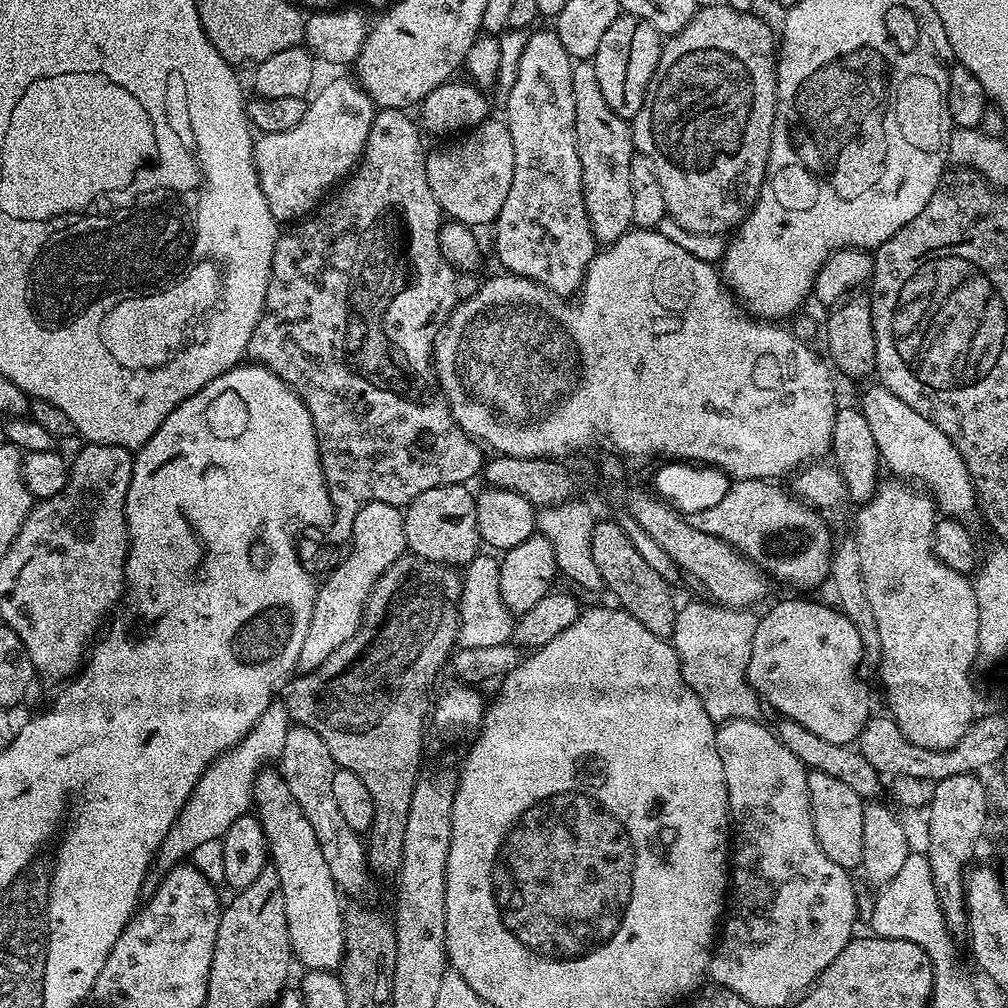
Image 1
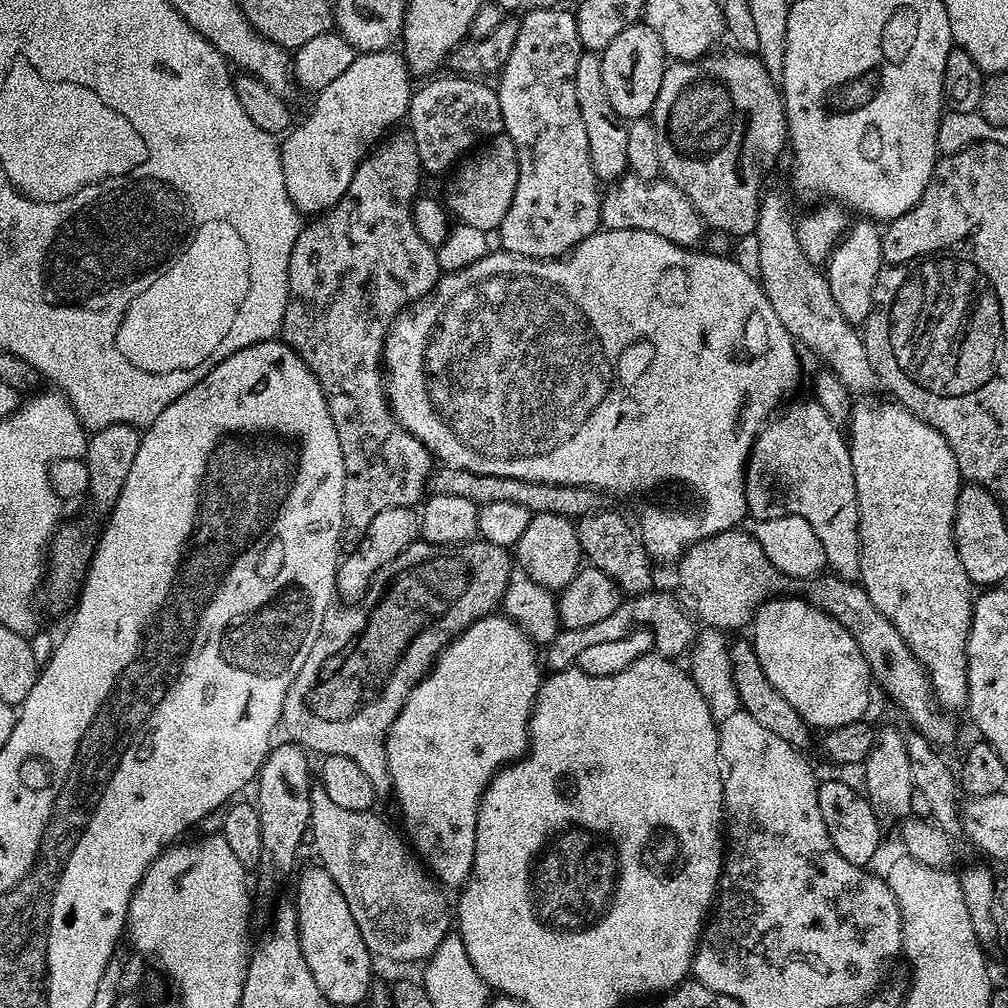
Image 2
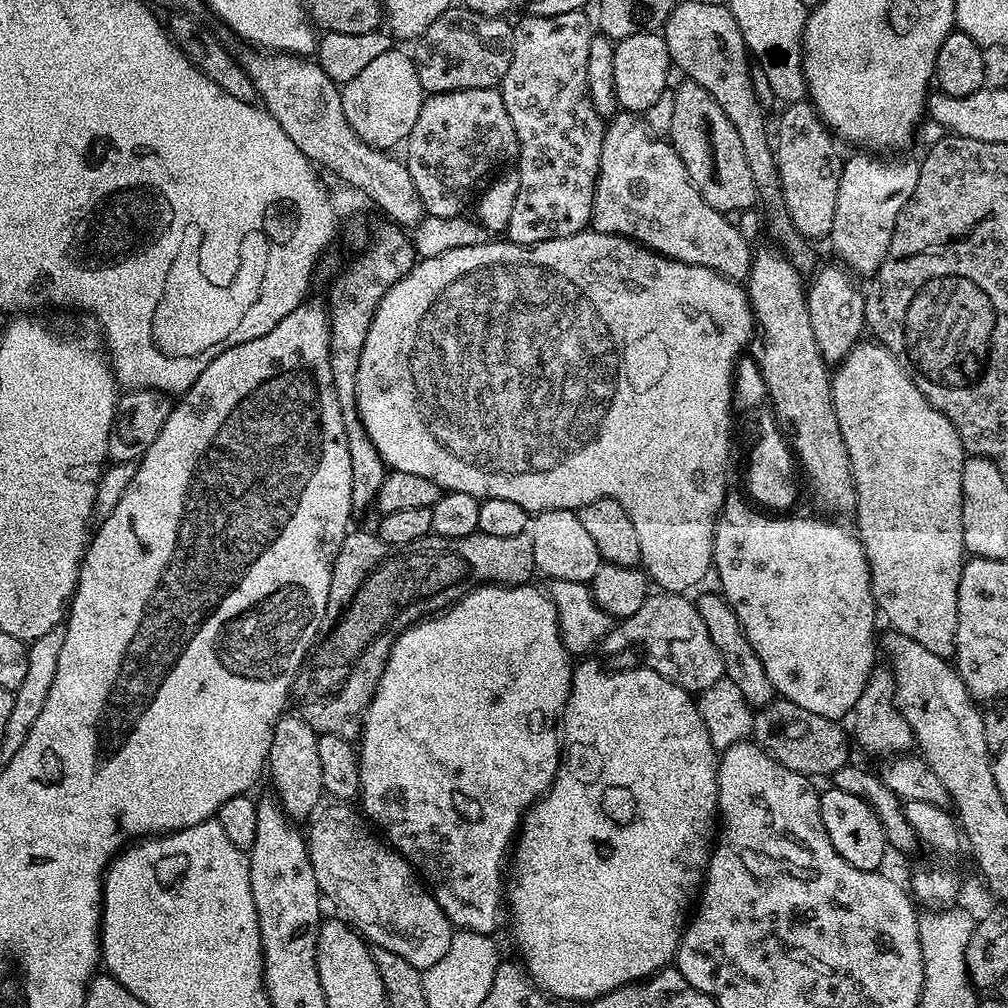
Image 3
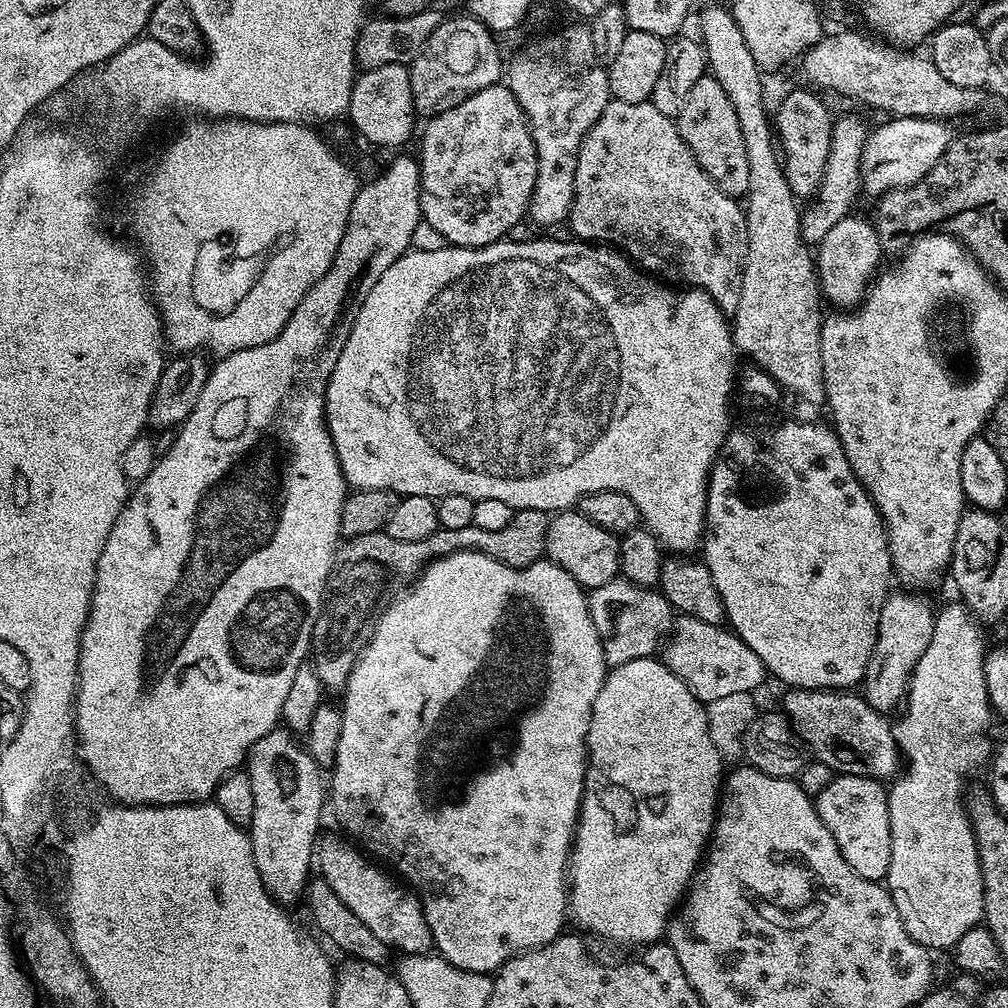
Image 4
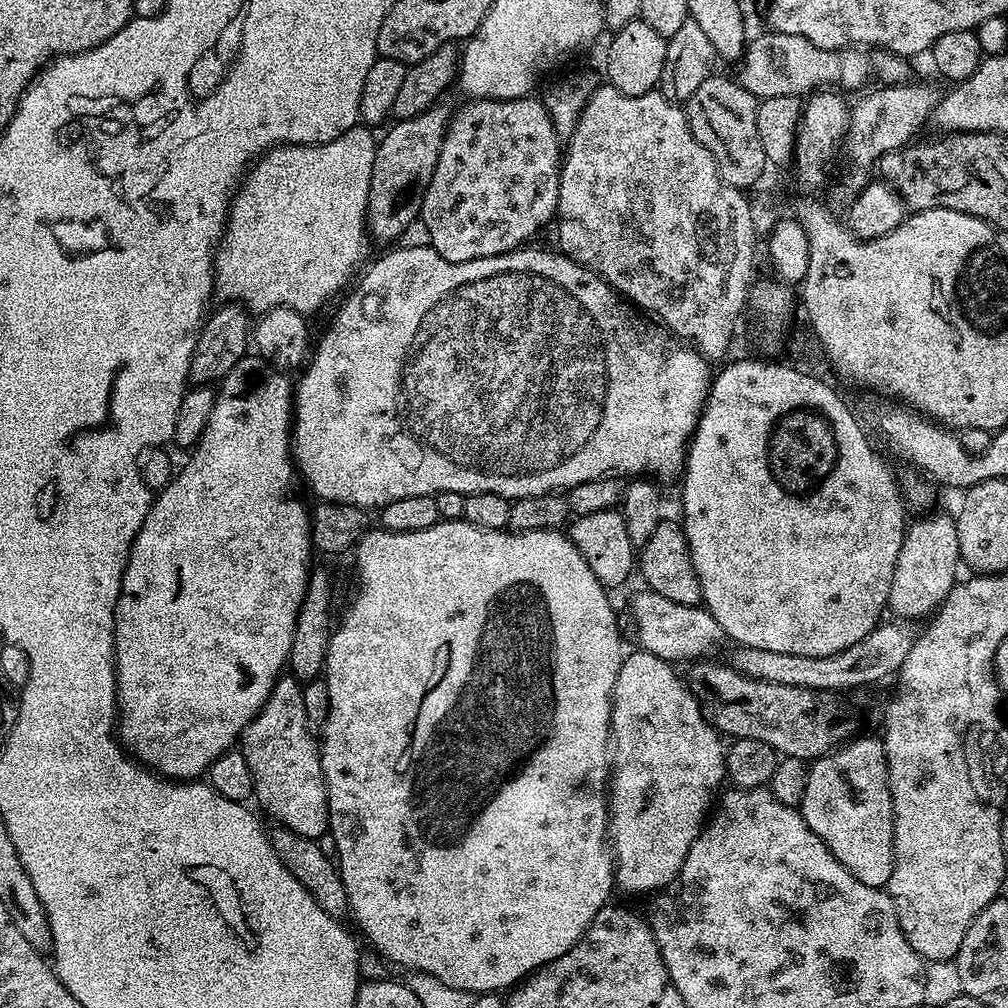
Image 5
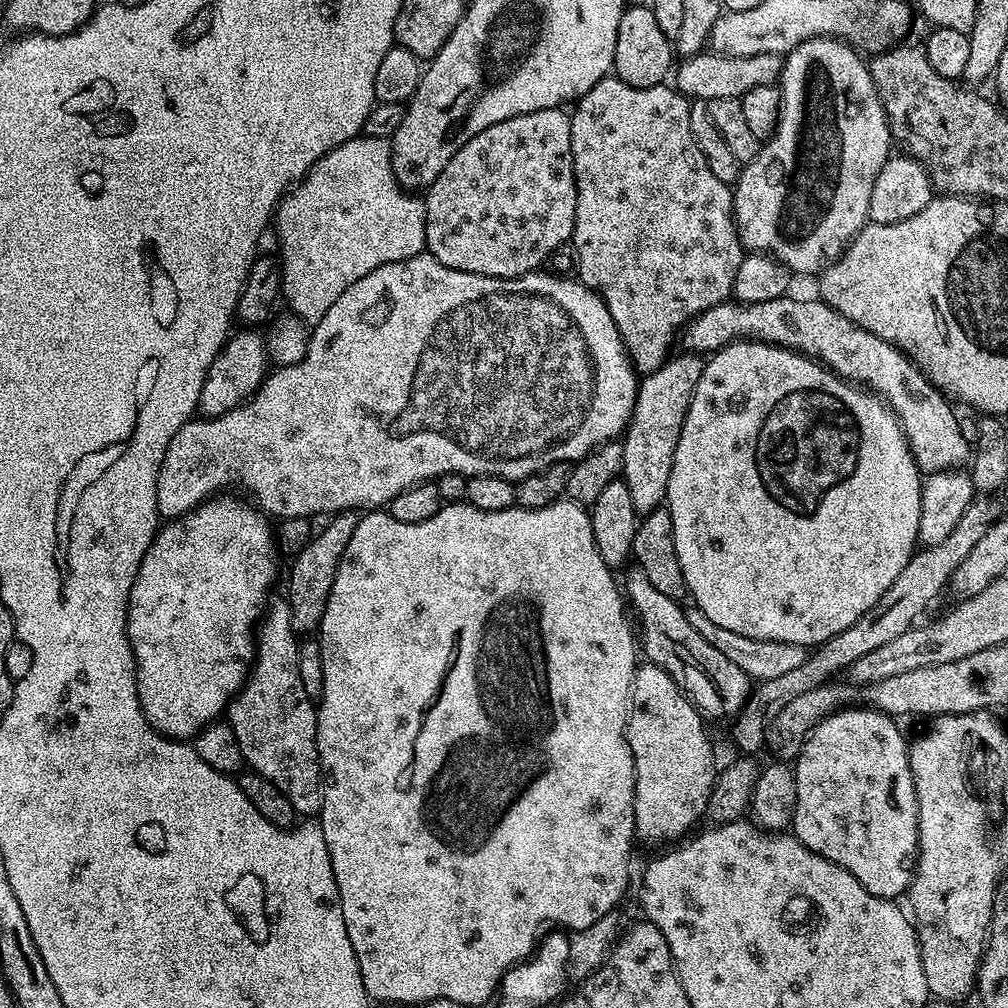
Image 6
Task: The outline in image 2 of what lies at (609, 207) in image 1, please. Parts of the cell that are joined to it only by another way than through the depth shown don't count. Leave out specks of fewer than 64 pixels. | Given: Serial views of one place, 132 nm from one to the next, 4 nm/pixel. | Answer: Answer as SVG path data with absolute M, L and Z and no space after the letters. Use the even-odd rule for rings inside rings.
M581 51L578 66L574 70L574 95L582 110L582 122L586 126L586 138L590 141L590 164L594 166L597 181L615 182L628 172L626 162L626 134L628 124L610 106L606 86L602 83L601 53Z

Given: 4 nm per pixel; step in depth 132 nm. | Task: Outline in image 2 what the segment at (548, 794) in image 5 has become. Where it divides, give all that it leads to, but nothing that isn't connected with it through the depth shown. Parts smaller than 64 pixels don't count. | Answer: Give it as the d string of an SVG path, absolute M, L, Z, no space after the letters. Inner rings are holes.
M503 614L483 616L478 622L474 622L467 630L460 633L443 652L436 658L435 664L429 670L427 676L423 676L414 686L414 690L406 698L398 718L390 726L388 741L386 742L386 758L388 769L392 779L392 792L396 796L396 804L400 807L400 820L404 823L403 835L410 845L412 852L422 861L424 867L445 889L463 889L464 884L472 875L472 863L474 862L474 842L476 841L476 823L478 822L478 810L480 800L484 796L484 790L488 787L492 777L502 768L516 763L528 751L528 723L532 717L532 707L536 705L536 695L540 692L542 675L542 660L538 655L537 645L532 637L526 635L514 621L509 620Z

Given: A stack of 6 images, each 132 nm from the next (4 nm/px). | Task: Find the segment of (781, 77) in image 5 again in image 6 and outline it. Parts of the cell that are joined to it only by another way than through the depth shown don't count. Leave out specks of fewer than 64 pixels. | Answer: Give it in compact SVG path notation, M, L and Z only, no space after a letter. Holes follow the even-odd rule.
M705 50L681 59L674 68L674 87L676 91L692 100L706 98L737 99L746 94L746 90L754 90L754 86L776 84L780 78L781 57L774 54L754 54L750 58L734 58L719 56L717 52Z

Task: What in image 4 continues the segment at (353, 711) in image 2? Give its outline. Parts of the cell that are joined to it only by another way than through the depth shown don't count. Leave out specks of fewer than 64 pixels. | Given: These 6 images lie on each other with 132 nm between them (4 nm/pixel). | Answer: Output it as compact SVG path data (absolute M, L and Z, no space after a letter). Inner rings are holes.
M522 508L513 511L510 523L502 526L502 530L478 530L478 526L471 524L462 530L441 527L422 542L398 542L398 538L390 538L382 530L345 539L332 556L320 616L312 631L310 663L320 683L328 690L343 689L364 648L370 621L381 607L380 599L387 594L388 584L415 581L425 564L437 556L449 556L461 550L475 550L506 566L525 568L545 555L549 519L547 512Z

